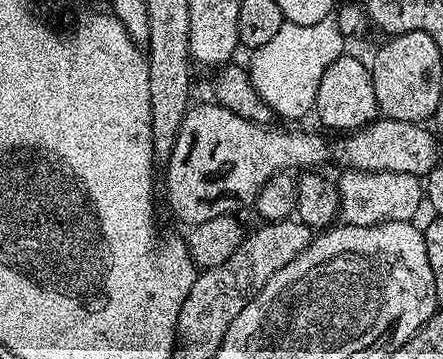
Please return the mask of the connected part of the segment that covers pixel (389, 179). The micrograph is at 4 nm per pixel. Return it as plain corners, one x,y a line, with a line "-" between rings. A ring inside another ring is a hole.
348,169
338,177
340,208
343,224
366,227
384,225
388,221
412,221
420,204
426,201
426,189
421,178
405,173
367,173

